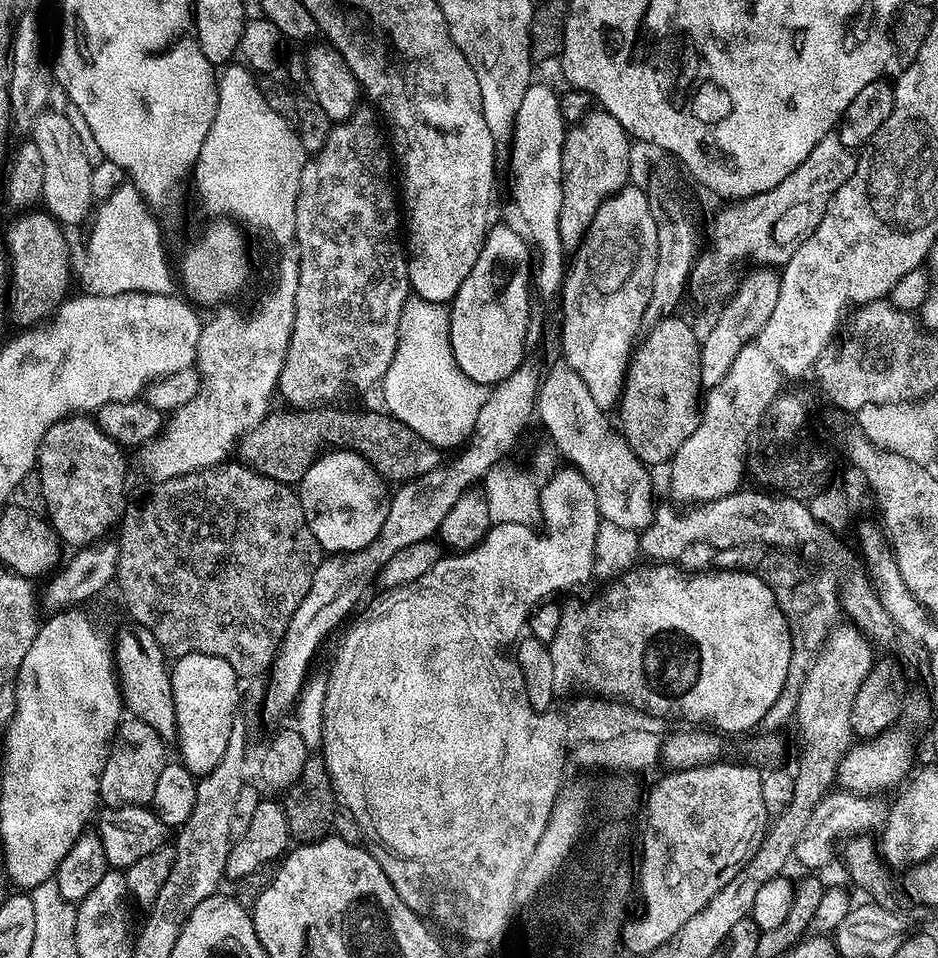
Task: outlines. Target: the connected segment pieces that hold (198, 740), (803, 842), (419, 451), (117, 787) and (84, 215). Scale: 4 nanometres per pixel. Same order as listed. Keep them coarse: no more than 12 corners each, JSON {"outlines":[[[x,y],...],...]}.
{"outlines":[[[186,654],[171,665],[175,743],[199,778],[238,719],[236,672]],[[829,791],[794,853],[804,870],[827,866],[836,840],[883,829],[876,794]],[[269,411],[238,445],[258,474],[299,485],[328,450],[385,482],[442,463],[387,411]],[[121,719],[102,770],[100,804],[151,805],[166,742]],[[60,112],[33,120],[42,204],[62,226],[89,219],[93,161]]]}

